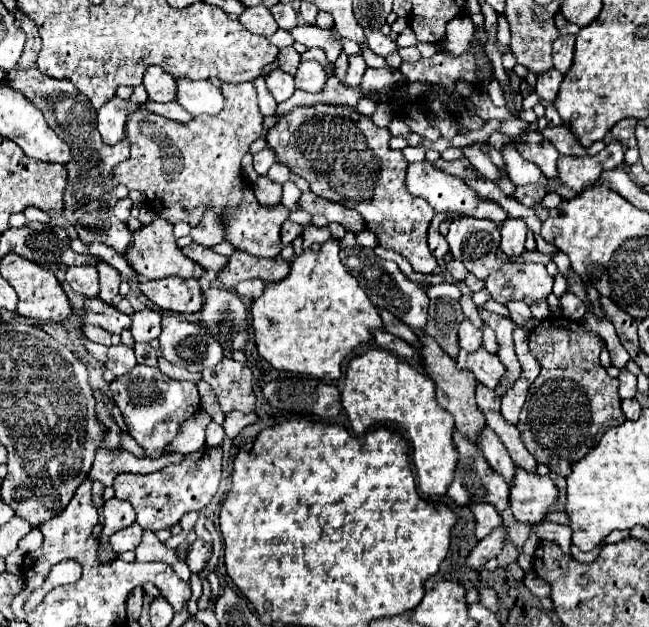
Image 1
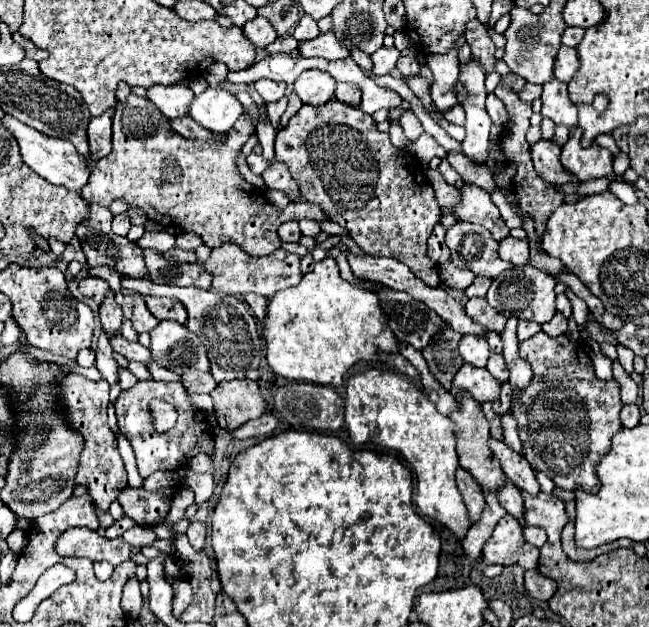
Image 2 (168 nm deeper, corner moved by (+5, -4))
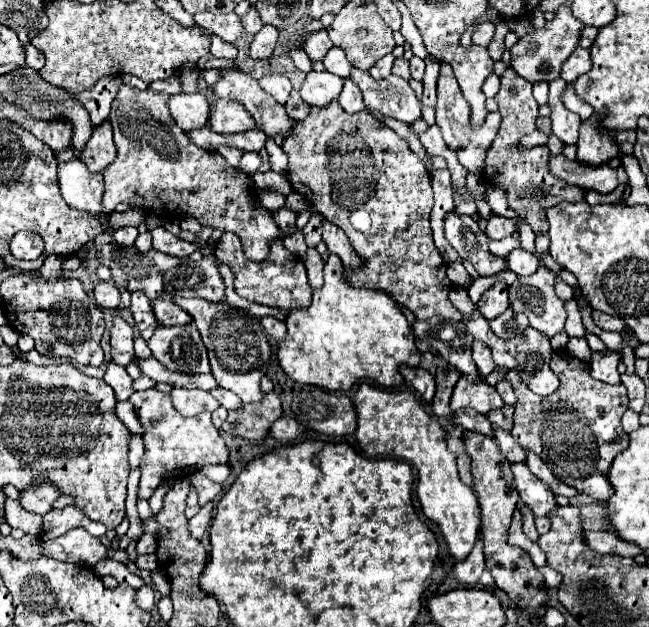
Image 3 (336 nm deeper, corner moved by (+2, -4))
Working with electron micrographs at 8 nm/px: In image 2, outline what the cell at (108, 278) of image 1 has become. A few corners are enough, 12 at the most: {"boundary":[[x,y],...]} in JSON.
{"boundary":[[112,288],[100,304],[106,334],[120,332],[122,310],[114,302]]}

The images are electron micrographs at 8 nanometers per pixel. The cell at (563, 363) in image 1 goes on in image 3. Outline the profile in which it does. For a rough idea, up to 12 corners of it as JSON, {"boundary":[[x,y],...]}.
{"boundary":[[555,350],[561,386],[517,394],[511,436],[561,482],[607,502],[629,446],[623,384]]}

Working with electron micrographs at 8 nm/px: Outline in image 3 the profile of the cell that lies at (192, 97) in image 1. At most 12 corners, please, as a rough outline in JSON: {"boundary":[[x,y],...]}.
{"boundary":[[215,100],[209,126],[219,134],[255,128],[233,100]]}

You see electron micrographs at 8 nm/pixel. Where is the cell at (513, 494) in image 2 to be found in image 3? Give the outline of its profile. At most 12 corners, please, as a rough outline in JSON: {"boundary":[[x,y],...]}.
{"boundary":[[529,508],[523,512],[523,532],[529,540],[537,542],[539,532],[535,528],[535,516]]}

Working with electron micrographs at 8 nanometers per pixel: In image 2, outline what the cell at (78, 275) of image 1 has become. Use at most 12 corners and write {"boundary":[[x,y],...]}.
{"boundary":[[98,276],[80,280],[78,290],[82,296],[102,302],[108,282]]}

